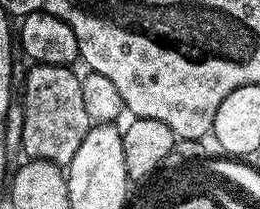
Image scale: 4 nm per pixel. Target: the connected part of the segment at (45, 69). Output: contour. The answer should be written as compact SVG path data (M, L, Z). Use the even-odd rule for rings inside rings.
M45 63L29 66L24 77L24 120L20 138L20 151L26 153L28 159L67 165L74 153L78 153L82 137L86 137L89 127L93 126L92 119L86 117L80 75L72 70L71 66Z

